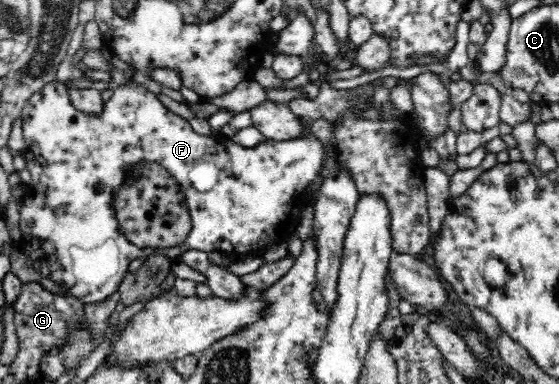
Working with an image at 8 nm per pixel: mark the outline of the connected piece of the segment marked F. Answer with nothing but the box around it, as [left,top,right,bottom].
[19,79,323,303]

